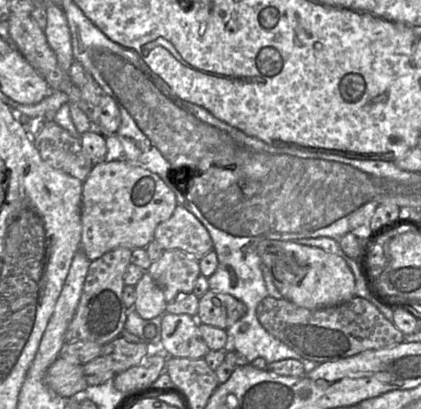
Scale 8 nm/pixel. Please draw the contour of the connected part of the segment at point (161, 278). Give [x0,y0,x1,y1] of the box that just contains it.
[147,250,200,303]

